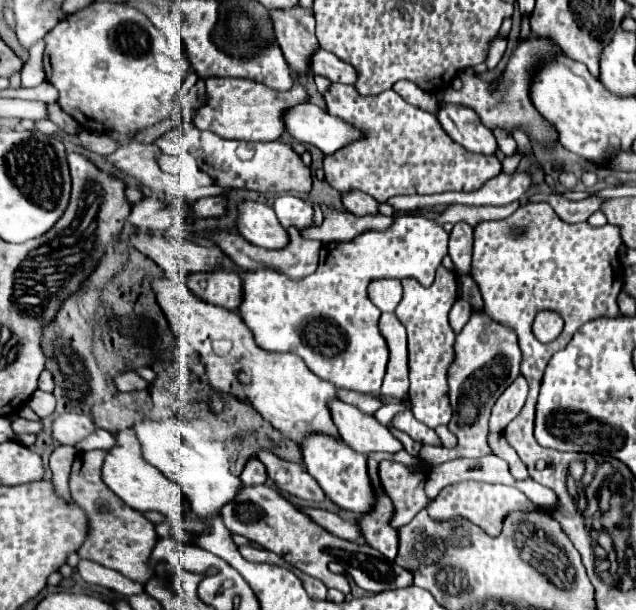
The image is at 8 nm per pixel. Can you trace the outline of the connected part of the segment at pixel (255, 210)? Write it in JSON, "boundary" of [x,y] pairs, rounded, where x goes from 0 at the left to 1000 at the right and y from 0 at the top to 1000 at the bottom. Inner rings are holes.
{"boundary":[[[406,331],[381,334],[377,357],[374,357],[374,377],[393,400],[418,407],[418,410],[443,410],[456,397],[453,380],[437,364],[431,344]]]}

